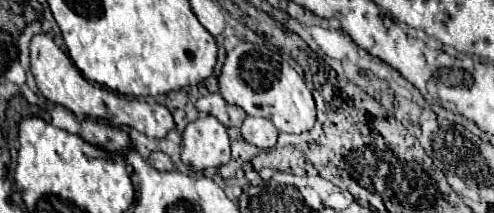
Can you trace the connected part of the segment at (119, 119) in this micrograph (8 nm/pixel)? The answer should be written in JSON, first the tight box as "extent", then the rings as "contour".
{"extent":[30,34,174,138],"contour":[[[36,34],[30,42],[30,58],[32,58],[32,74],[38,90],[54,104],[60,104],[72,110],[76,116],[88,116],[96,120],[108,120],[112,126],[130,126],[150,138],[166,138],[170,130],[174,130],[174,118],[166,106],[156,104],[152,97],[130,97],[113,92],[98,84],[88,82],[80,70],[74,66],[70,56],[60,50],[54,40],[46,34]]]}

